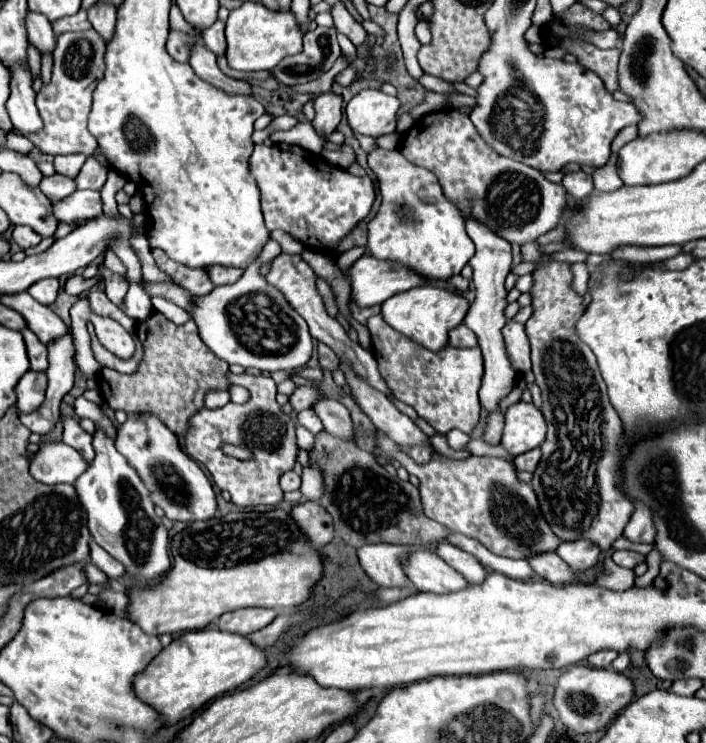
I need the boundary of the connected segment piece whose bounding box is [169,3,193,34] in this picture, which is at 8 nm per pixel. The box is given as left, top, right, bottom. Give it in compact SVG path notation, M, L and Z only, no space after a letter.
M173 3L169 13L169 23L172 29L184 31L185 33L193 33L193 28L186 22L178 6Z

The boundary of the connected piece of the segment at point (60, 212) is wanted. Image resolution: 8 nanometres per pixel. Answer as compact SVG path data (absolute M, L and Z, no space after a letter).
M74 191L70 197L64 197L52 203L52 213L58 223L86 221L102 215L100 193L98 191Z

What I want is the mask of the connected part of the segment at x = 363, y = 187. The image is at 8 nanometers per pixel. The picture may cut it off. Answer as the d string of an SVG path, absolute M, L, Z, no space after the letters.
M254 145L250 171L260 187L266 227L270 231L282 229L290 233L308 249L328 251L336 247L336 243L370 213L374 203L374 187L368 175L350 175L346 169L336 169L320 161L320 155L298 145Z

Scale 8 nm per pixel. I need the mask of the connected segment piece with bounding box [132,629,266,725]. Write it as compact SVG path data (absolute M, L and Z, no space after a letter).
M218 629L188 631L162 649L148 667L132 681L136 697L154 707L164 725L176 725L186 717L192 717L212 699L220 697L250 679L260 667L264 667L264 653L246 641L242 635L232 635Z

